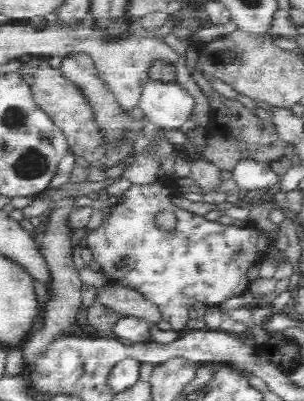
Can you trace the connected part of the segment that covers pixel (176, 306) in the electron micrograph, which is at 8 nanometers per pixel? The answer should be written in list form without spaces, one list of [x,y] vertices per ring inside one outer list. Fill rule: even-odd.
[[[161,182],[143,186],[133,184],[124,191],[123,201],[111,207],[109,217],[103,220],[102,225],[87,232],[83,245],[91,251],[93,259],[101,265],[101,271],[110,281],[143,294],[145,299],[161,310],[163,322],[169,322],[173,330],[179,330],[186,327],[190,320],[188,309],[197,301],[204,302],[211,309],[222,301],[250,290],[247,271],[249,267],[260,263],[257,241],[262,231],[251,224],[223,226],[218,222],[207,221],[205,217],[184,212],[171,202],[171,194],[169,188],[164,187]],[[159,211],[173,211],[176,214],[178,223],[173,231],[167,232],[157,227],[156,216]]]

